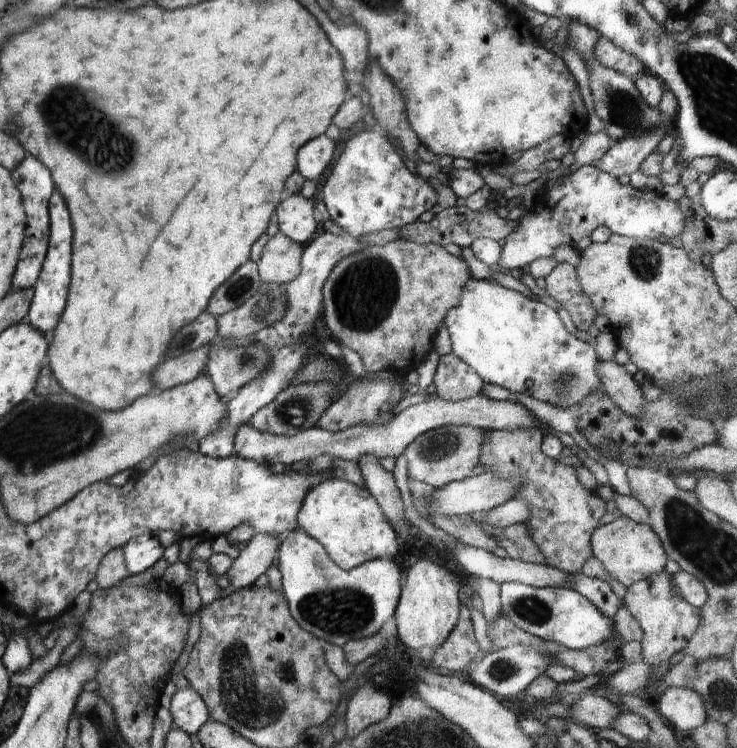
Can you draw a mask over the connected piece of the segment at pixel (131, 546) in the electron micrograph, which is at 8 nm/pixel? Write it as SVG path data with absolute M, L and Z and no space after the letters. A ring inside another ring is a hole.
M144 533L131 538L123 547L123 559L130 575L148 570L163 556L163 546L156 534Z

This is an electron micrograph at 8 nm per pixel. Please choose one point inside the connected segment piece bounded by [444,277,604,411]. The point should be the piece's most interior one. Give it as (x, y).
(510, 340)

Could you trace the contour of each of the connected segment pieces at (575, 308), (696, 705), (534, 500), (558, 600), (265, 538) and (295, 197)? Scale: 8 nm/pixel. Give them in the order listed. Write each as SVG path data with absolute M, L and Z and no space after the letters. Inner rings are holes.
M558 263L545 280L547 294L568 310L576 328L588 331L598 314L581 290L576 269L570 263Z
M668 687L658 704L658 712L673 728L694 730L707 722L706 709L695 690Z
M536 427L525 431L485 431L479 463L501 477L518 475L521 478L515 498L529 502L528 532L546 558L545 564L567 573L580 573L584 563L593 556L591 534L600 526L606 503L597 497L597 490L588 492L578 482L573 467L552 460L542 452L543 436L542 428Z
M508 581L500 585L501 614L506 615L519 629L545 642L582 650L605 643L612 636L614 620L602 614L592 601L572 587L533 587Z
M256 533L226 573L230 580L228 591L254 584L273 565L274 558L278 558L279 544L276 535Z
M300 193L284 196L276 208L279 232L299 245L306 245L318 226L313 210L313 203Z

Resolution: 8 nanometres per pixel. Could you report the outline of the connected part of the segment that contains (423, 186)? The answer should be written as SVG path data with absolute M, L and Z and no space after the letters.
M371 127L358 132L358 134L354 134L346 142L340 158L334 164L329 178L322 188L324 204L331 220L336 222L340 228L343 228L344 232L357 240L362 236L377 233L384 229L398 231L403 226L418 221L423 212L429 211L437 204L437 191L429 182L431 177L438 176L437 173L439 172L437 164L421 167L422 171L419 176L415 176L412 172L408 171L400 154L396 152L396 146L388 140L388 137L372 131Z

